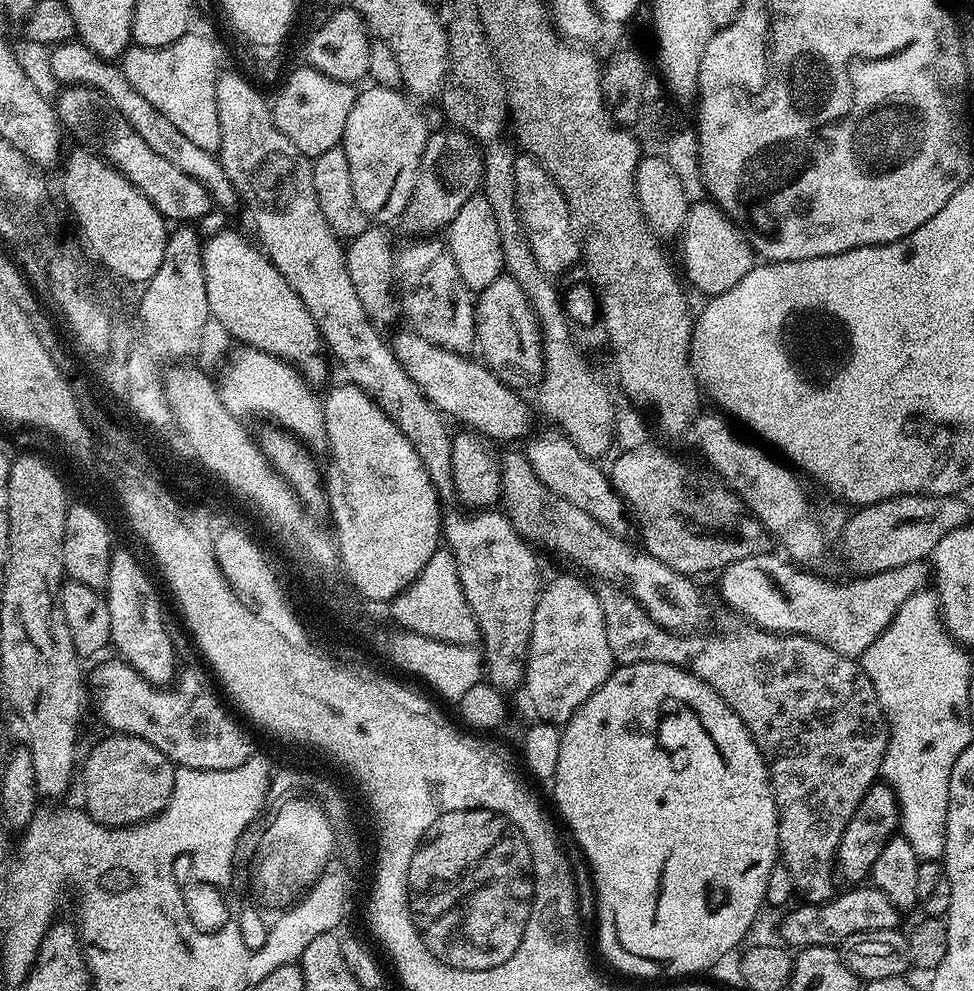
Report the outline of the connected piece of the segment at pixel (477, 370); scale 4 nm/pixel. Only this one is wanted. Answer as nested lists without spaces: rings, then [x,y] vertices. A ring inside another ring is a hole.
[[[411,330],[403,331],[390,340],[391,352],[404,371],[404,375],[412,381],[421,396],[440,413],[441,417],[447,418],[449,421],[451,421],[450,419],[457,420],[458,423],[464,424],[460,426],[487,438],[489,441],[491,441],[490,439],[521,439],[520,441],[525,439],[524,434],[532,428],[532,416],[528,413],[527,406],[516,397],[519,395],[509,385],[502,384],[500,379],[492,373],[491,368],[480,362],[475,364],[472,358],[463,358],[454,352],[445,351],[444,348],[435,348]]]

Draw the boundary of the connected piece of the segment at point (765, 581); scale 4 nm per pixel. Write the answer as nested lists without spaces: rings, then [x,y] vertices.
[[[766,551],[758,556],[747,556],[723,569],[719,573],[721,598],[740,615],[737,617],[757,628],[774,632],[777,636],[805,636],[837,652],[839,656],[849,658],[859,658],[890,626],[896,611],[903,604],[919,597],[916,595],[930,584],[930,568],[924,560],[906,562],[906,566],[894,566],[890,570],[873,572],[863,578],[852,578],[856,580],[849,584],[830,584],[818,576],[811,576],[808,573],[811,571],[801,570],[787,559],[772,555],[771,551]]]

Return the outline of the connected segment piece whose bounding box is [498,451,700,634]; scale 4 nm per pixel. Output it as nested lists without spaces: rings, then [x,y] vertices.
[[[517,451],[506,453],[504,461],[499,461],[498,469],[502,511],[521,540],[537,549],[557,552],[562,559],[597,576],[609,589],[627,590],[632,599],[644,608],[649,619],[667,632],[692,634],[699,629],[696,627],[700,624],[700,592],[692,585],[695,583],[691,579],[670,570],[652,556],[635,556],[619,535],[605,531],[578,506],[551,495],[548,488],[532,473],[528,461]]]

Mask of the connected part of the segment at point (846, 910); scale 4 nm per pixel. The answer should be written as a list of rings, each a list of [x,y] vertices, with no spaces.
[[[856,886],[848,892],[835,895],[823,904],[801,904],[784,920],[780,932],[787,947],[794,950],[826,946],[836,948],[844,944],[846,938],[854,938],[854,934],[870,934],[871,932],[890,932],[897,927],[901,913],[876,888]]]

